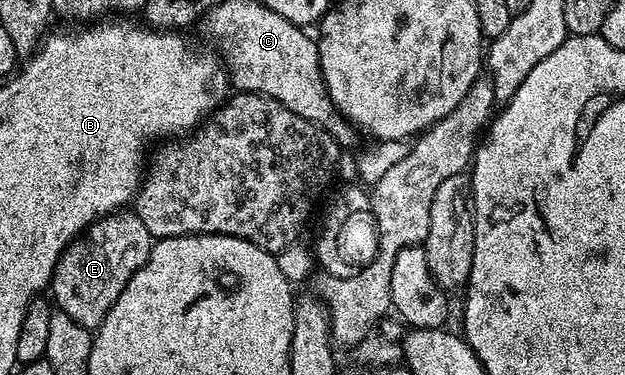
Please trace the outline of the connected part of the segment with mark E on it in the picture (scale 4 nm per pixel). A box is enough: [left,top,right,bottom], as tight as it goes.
[48,210,152,330]

